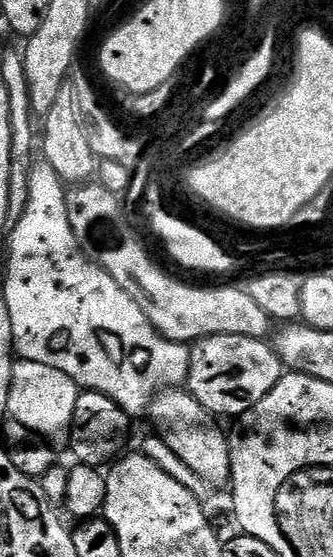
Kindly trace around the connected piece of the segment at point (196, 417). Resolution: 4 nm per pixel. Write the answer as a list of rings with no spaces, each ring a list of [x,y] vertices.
[[[164,388],[155,395],[149,407],[149,419],[156,426],[165,444],[170,446],[200,477],[211,486],[226,487],[231,480],[231,444],[228,435],[211,414],[186,388]]]

